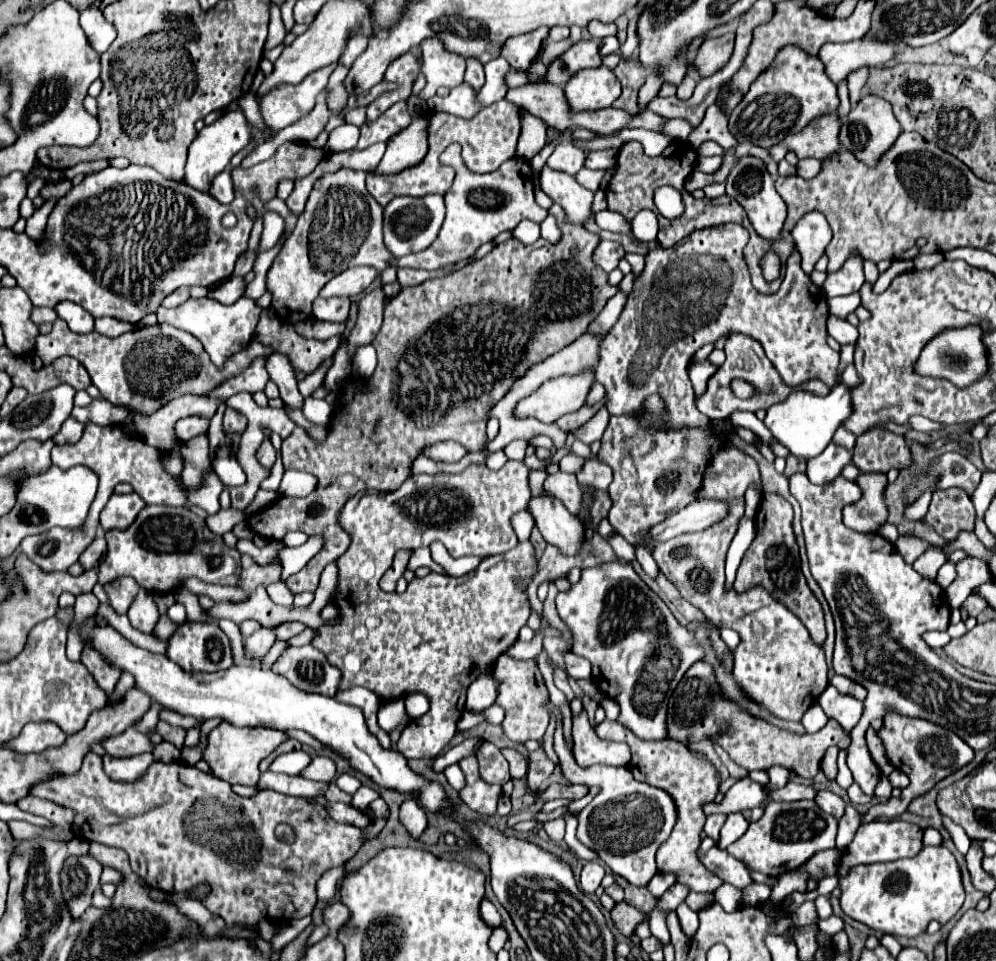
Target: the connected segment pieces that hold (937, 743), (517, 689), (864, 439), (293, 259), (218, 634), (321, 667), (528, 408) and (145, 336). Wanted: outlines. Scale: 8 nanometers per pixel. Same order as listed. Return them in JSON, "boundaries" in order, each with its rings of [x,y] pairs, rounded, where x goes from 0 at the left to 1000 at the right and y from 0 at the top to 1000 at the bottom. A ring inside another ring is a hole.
{"boundaries":[[[[892,745],[892,749],[888,751],[888,758],[882,764],[888,770],[892,791],[896,793],[898,799],[902,799],[904,803],[908,803],[914,810],[914,816],[912,816],[912,820],[906,822],[906,826],[902,830],[896,828],[892,835],[880,837],[869,847],[865,847],[867,857],[878,855],[884,849],[898,851],[898,849],[908,847],[912,837],[918,830],[930,828],[944,812],[948,812],[950,807],[958,805],[960,801],[964,801],[966,797],[970,797],[972,793],[978,791],[978,783],[976,783],[976,778],[972,778],[972,774],[968,774],[968,770],[964,770],[958,762],[952,762],[950,758],[932,753],[930,749]]],[[[506,680],[498,687],[496,703],[502,708],[502,724],[498,726],[498,733],[508,741],[504,751],[506,764],[520,774],[528,770],[542,770],[550,755],[550,718],[538,690],[535,687],[519,687]]],[[[876,445],[876,450],[869,450],[859,458],[855,483],[863,491],[892,491],[894,487],[906,487],[912,481],[914,468],[906,452],[898,452],[890,445]]],[[[341,175],[317,187],[307,216],[299,225],[297,237],[285,250],[281,264],[269,283],[267,298],[273,304],[273,318],[281,333],[293,337],[309,333],[321,300],[351,277],[373,277],[384,283],[398,273],[384,252],[384,216],[376,204],[367,200],[365,187],[367,179],[353,175]],[[285,316],[287,323],[299,327],[287,327]]],[[[189,645],[187,649],[179,651],[177,658],[169,664],[167,683],[173,689],[177,689],[181,695],[191,697],[191,699],[219,699],[219,697],[227,697],[235,691],[231,664],[221,656],[221,651],[217,647],[193,647],[193,645]]],[[[311,670],[301,674],[287,674],[273,693],[273,699],[289,706],[305,720],[325,724],[335,724],[343,706],[343,699]]],[[[590,383],[576,391],[560,391],[548,395],[540,406],[518,420],[518,433],[534,433],[542,439],[554,441],[562,433],[584,425],[594,398],[596,383]]],[[[56,331],[52,345],[36,352],[34,366],[44,379],[50,379],[60,370],[72,370],[88,385],[92,400],[108,418],[131,422],[133,429],[155,429],[155,425],[161,425],[161,420],[167,420],[177,412],[205,410],[213,404],[219,404],[225,395],[245,387],[249,379],[263,370],[265,360],[261,356],[253,356],[245,366],[233,370],[233,375],[229,375],[229,379],[219,385],[193,348],[187,348],[171,337],[145,339],[116,352],[108,352],[98,345],[74,348],[62,335],[62,331]]]]}

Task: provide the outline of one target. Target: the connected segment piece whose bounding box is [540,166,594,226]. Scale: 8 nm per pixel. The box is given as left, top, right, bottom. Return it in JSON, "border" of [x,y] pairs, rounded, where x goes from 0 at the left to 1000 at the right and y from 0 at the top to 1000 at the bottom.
{"border":[[[546,173],[544,181],[542,181],[542,196],[558,212],[562,212],[566,216],[572,233],[586,235],[596,225],[596,221],[594,221],[596,200],[582,194],[576,183],[558,179],[558,177],[552,177]]]}

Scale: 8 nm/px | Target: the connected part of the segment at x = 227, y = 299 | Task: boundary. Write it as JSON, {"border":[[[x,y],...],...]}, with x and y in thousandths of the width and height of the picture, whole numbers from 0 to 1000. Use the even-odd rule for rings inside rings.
{"border":[[[229,289],[229,291],[221,293],[219,298],[213,298],[209,302],[209,310],[215,310],[215,312],[225,314],[225,316],[233,316],[245,306],[245,300],[247,298],[245,298],[243,289]]]}

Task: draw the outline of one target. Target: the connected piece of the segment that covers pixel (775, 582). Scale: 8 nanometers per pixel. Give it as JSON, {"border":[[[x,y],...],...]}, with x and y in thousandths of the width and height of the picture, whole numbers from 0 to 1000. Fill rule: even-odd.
{"border":[[[767,514],[763,524],[765,527],[761,529],[761,535],[759,535],[759,560],[745,581],[745,587],[739,597],[737,614],[749,616],[757,610],[765,610],[767,614],[771,614],[771,618],[775,622],[779,622],[795,639],[799,639],[805,645],[805,649],[811,653],[815,666],[821,672],[825,672],[829,666],[827,639],[825,639],[823,626],[817,622],[817,618],[811,612],[807,597],[803,593],[801,568],[799,568],[797,554],[795,554],[795,527],[779,514]]]}

